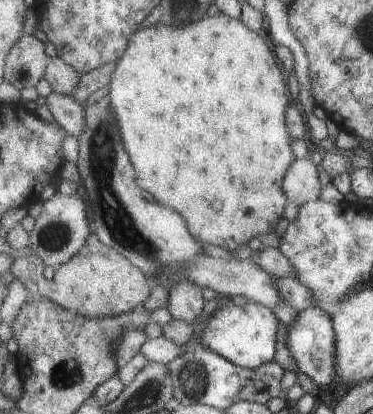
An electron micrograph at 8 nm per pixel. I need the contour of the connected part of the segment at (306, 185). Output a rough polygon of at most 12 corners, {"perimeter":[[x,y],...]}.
{"perimeter":[[311,157],[292,164],[284,182],[301,207],[322,196],[321,170]]}

